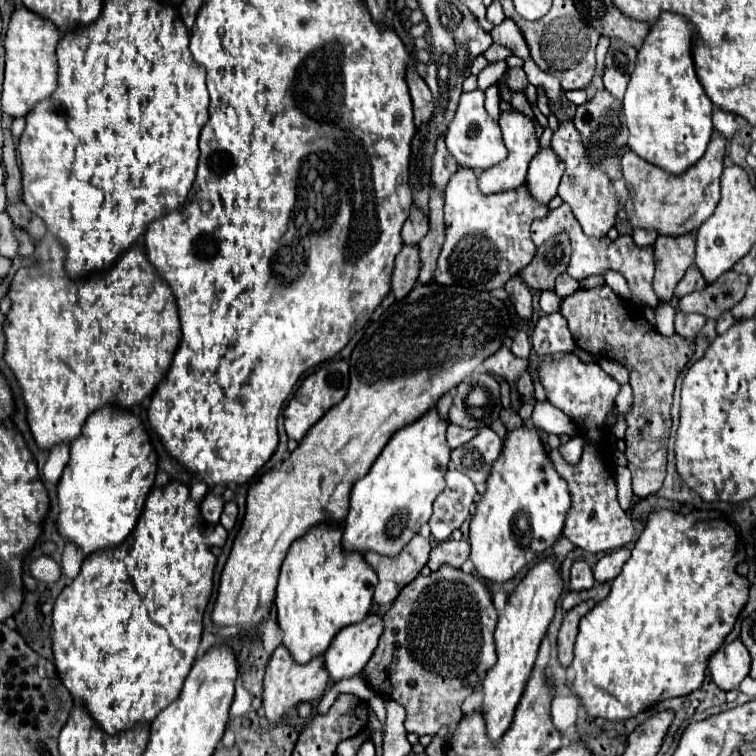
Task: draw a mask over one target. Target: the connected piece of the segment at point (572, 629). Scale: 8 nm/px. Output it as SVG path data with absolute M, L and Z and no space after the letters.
M581 602L573 610L569 610L563 618L561 630L557 634L557 660L563 668L567 668L573 660L573 644L575 644L575 638L577 638L577 626L579 626L579 620L587 612L589 612L589 604Z

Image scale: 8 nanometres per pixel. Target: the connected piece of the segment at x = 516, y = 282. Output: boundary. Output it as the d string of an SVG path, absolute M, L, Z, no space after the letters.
M519 274L511 276L511 280L505 284L505 290L509 292L509 298L511 298L513 304L515 304L517 314L519 314L521 318L531 318L531 312L533 312L533 308L531 308L531 292L529 292L529 288L525 286L525 282L521 280Z

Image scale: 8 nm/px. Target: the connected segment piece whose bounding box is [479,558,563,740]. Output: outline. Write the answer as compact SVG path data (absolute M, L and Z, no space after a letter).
M547 558L529 570L529 574L523 578L523 582L515 588L515 592L507 600L507 606L495 630L497 664L487 672L483 680L483 702L479 710L483 714L489 740L499 740L513 720L515 706L519 704L519 698L531 676L539 644L545 638L547 628L553 620L555 604L561 596L561 590L563 582L559 576L559 566L553 558Z

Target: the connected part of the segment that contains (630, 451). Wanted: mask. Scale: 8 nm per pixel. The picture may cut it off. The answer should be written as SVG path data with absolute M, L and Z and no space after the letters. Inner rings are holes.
M597 286L591 290L579 288L565 296L559 306L561 316L567 320L575 344L581 350L601 350L601 356L621 362L631 376L631 388L635 394L633 406L627 412L627 460L633 474L633 492L639 498L657 494L665 480L667 464L667 440L671 428L671 402L675 380L687 366L695 352L693 340L681 336L665 338L641 316L641 308L631 306L629 300L619 298L609 286Z

